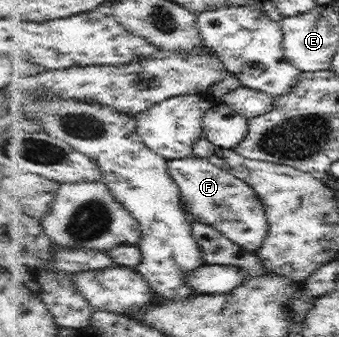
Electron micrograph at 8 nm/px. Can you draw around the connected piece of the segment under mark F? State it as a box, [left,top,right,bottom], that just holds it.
[169,157,271,252]

